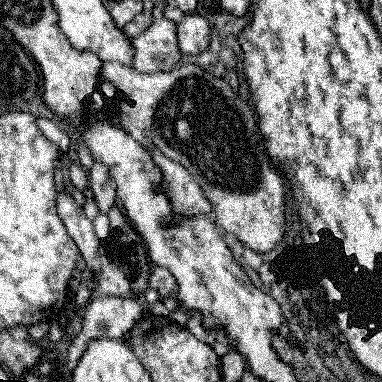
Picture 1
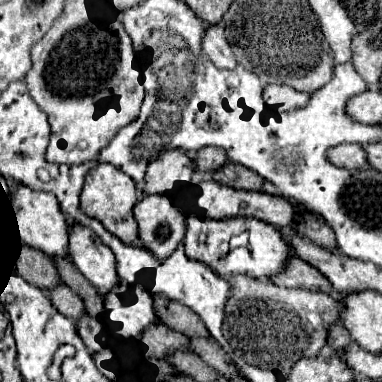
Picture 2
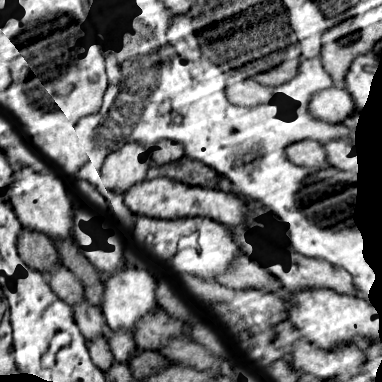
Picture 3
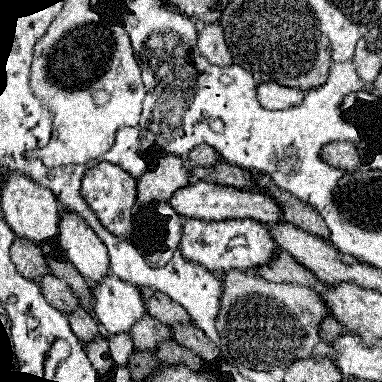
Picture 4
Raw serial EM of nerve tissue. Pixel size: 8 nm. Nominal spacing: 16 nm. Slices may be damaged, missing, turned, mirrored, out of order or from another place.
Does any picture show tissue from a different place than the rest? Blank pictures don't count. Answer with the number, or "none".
1

